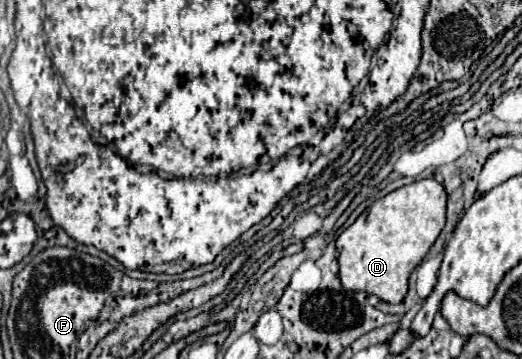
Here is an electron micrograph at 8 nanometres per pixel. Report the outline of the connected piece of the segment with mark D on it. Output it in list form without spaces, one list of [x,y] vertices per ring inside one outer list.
[[[436,179],[404,185],[374,201],[338,239],[340,281],[348,291],[366,291],[386,303],[400,303],[408,293],[408,277],[434,245],[446,221],[446,191]]]

